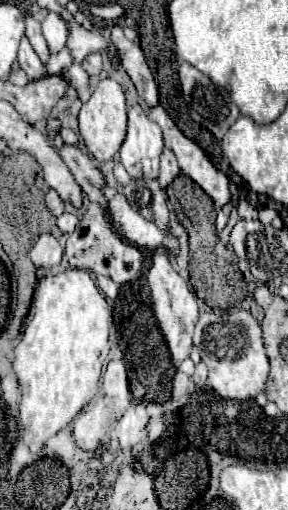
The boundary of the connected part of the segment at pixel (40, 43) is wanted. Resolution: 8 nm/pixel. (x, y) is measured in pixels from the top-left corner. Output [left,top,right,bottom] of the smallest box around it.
[26,16,50,64]

